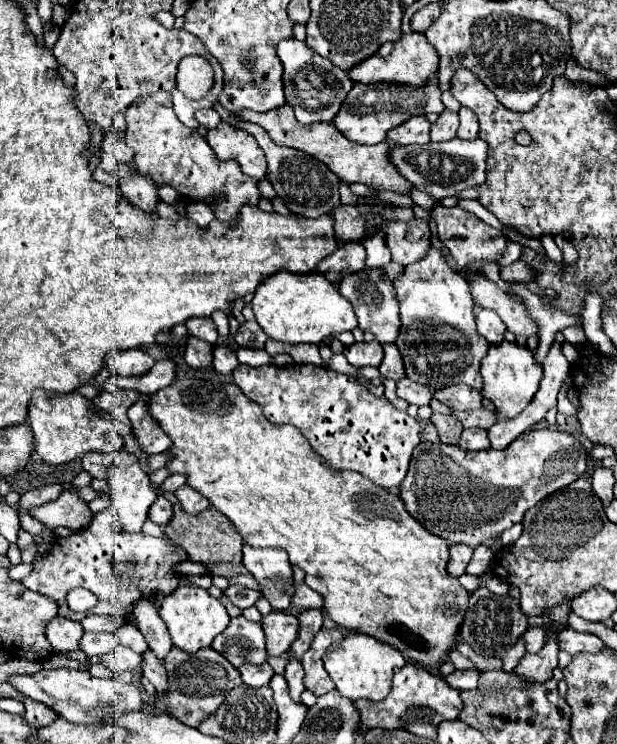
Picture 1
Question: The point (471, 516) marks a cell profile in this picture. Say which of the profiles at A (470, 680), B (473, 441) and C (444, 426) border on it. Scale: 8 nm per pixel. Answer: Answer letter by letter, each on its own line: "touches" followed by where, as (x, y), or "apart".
A: apart
B: touches (472, 450)
C: touches (447, 443)

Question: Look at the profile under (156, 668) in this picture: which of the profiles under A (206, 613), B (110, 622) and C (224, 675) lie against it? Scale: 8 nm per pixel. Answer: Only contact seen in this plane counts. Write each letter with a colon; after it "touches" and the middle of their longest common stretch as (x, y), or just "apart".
A: apart
B: apart
C: touches (167, 681)

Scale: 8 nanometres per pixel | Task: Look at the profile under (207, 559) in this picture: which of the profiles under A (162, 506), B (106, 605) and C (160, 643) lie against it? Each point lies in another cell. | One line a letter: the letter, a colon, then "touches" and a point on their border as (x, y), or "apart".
A: touches (173, 510)
B: touches (184, 550)
C: apart

